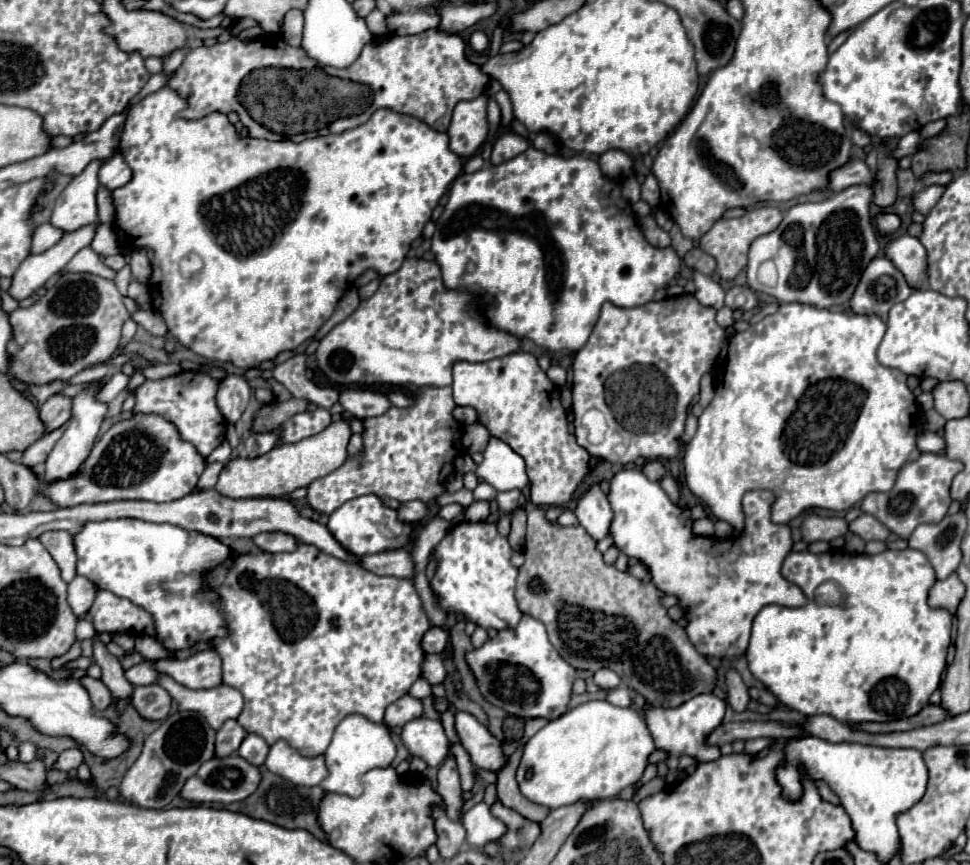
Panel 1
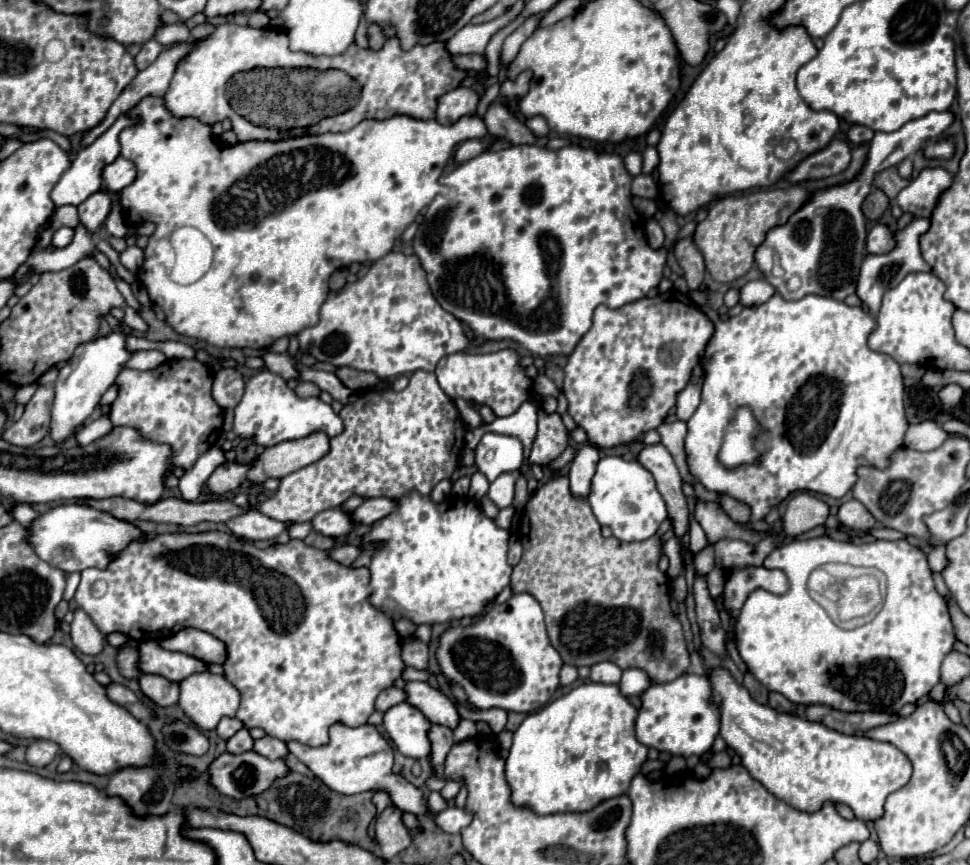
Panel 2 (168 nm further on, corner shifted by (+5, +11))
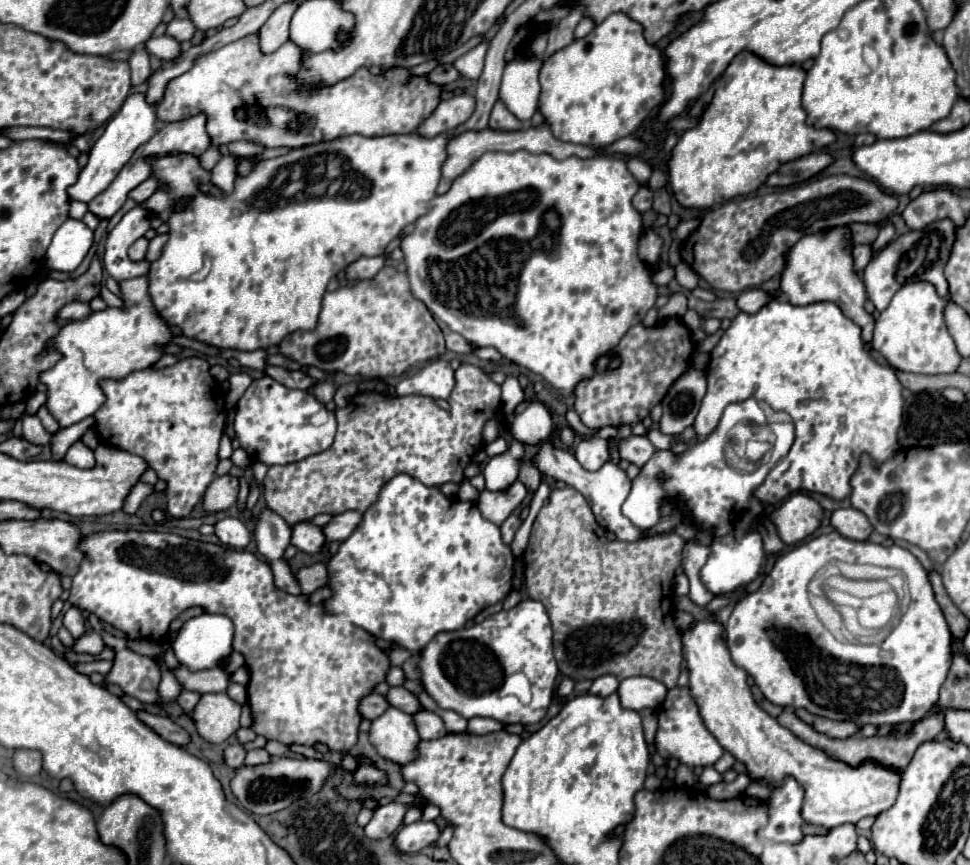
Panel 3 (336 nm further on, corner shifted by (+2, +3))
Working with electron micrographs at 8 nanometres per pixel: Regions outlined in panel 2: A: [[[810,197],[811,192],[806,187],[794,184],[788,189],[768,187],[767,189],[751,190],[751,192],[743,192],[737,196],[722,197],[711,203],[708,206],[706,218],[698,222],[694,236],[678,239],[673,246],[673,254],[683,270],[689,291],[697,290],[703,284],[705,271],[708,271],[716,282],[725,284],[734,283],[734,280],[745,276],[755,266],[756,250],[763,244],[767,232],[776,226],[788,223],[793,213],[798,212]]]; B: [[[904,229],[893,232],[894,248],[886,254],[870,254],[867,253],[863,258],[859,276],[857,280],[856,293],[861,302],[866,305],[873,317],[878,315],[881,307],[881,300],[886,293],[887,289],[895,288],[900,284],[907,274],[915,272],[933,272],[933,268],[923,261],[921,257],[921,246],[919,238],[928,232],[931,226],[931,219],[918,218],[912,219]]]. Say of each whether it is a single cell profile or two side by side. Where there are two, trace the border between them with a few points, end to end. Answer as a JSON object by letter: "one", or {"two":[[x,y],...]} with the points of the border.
{"A":{"two":[[691,238],[703,258],[705,270]]},"B":"one"}

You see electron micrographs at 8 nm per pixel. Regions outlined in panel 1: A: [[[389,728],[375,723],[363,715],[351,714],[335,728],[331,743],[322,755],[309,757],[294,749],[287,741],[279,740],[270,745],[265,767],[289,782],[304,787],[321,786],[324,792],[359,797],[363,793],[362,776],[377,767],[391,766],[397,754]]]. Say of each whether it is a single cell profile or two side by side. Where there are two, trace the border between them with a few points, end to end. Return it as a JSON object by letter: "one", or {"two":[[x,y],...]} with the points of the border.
{"A":{"two":[[324,754],[323,758],[327,773],[320,782],[320,785]]}}

